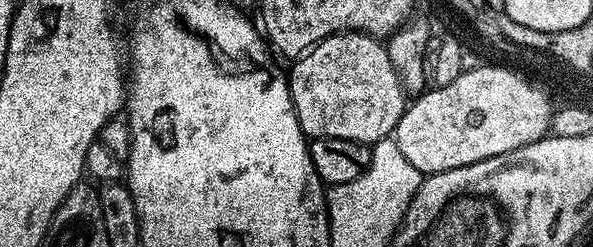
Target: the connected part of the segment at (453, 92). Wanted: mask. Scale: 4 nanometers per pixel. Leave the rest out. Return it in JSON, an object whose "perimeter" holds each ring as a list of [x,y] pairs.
{"perimeter":[[[484,66],[463,71],[451,86],[426,90],[406,107],[399,118],[395,139],[403,158],[423,174],[446,172],[486,160],[511,150],[519,150],[541,140],[551,128],[551,100],[536,83],[511,69]]]}

